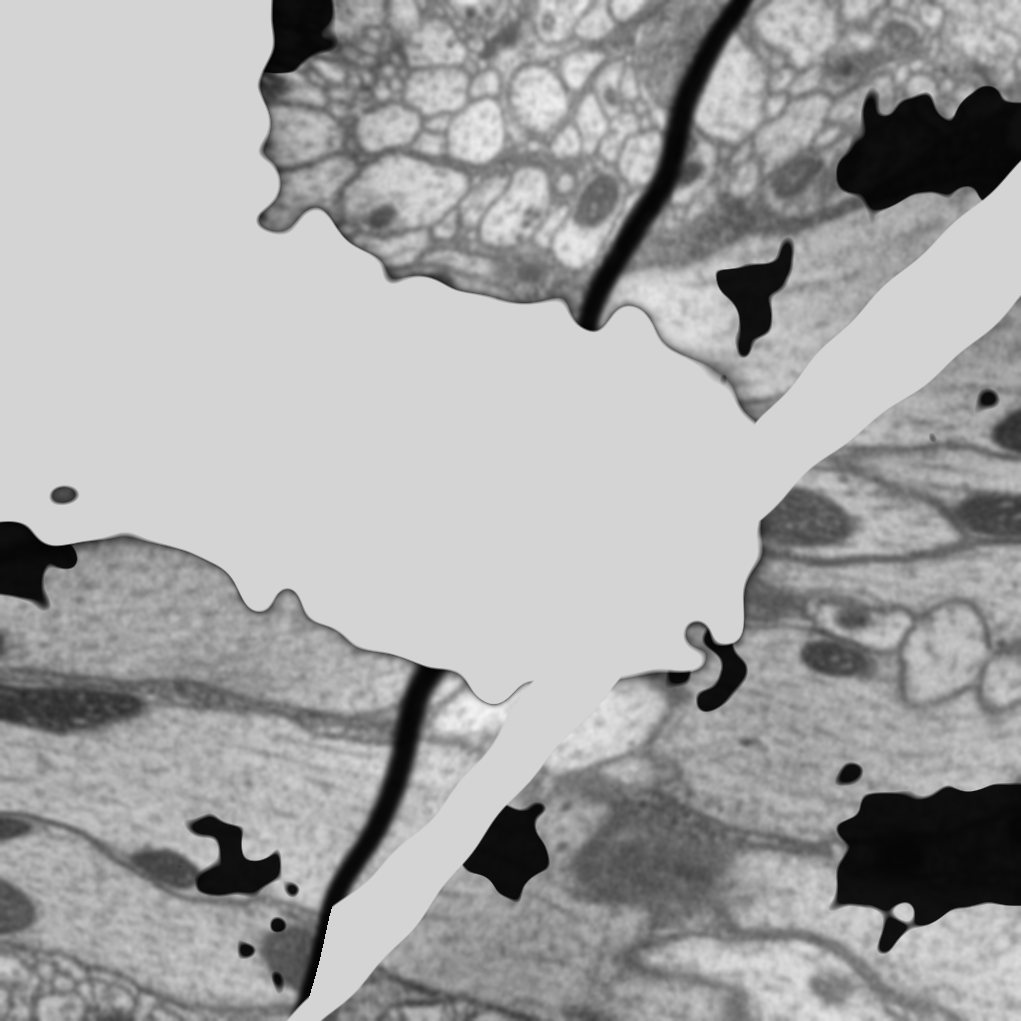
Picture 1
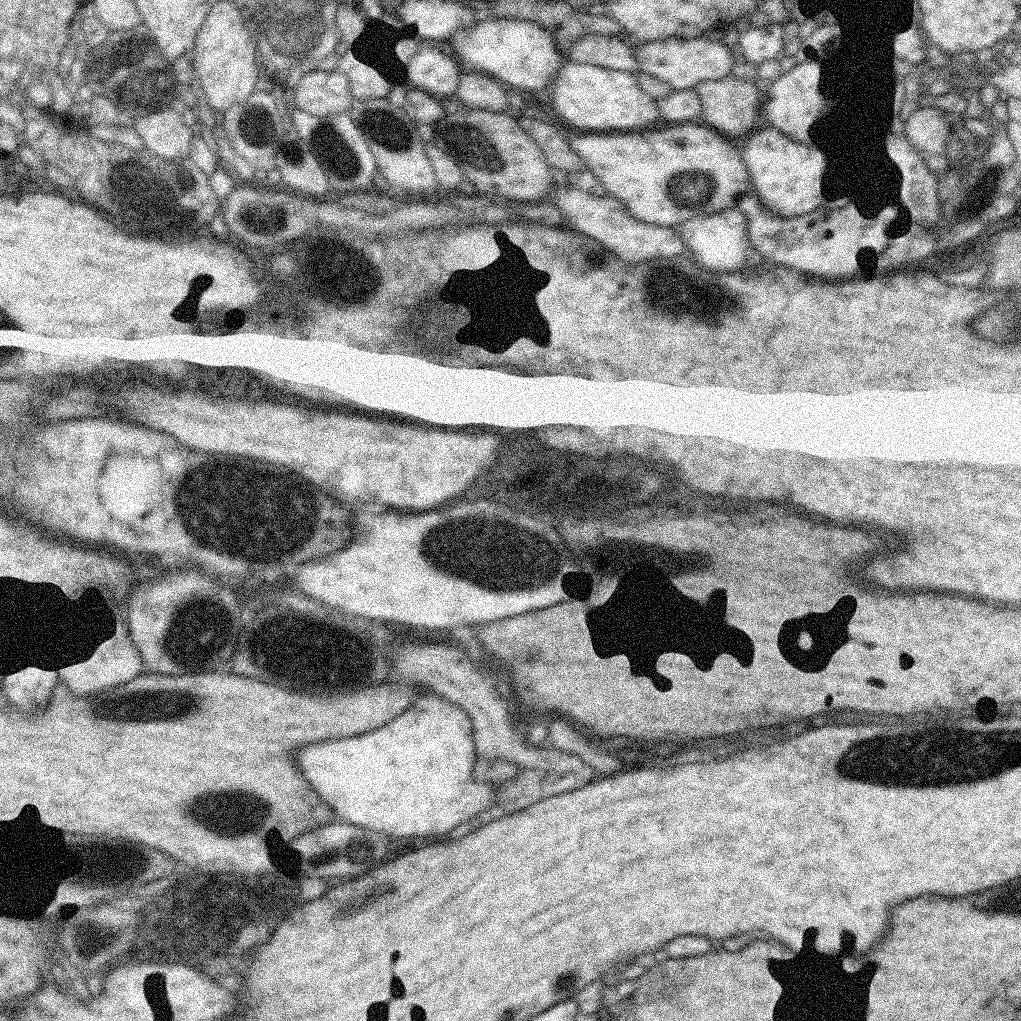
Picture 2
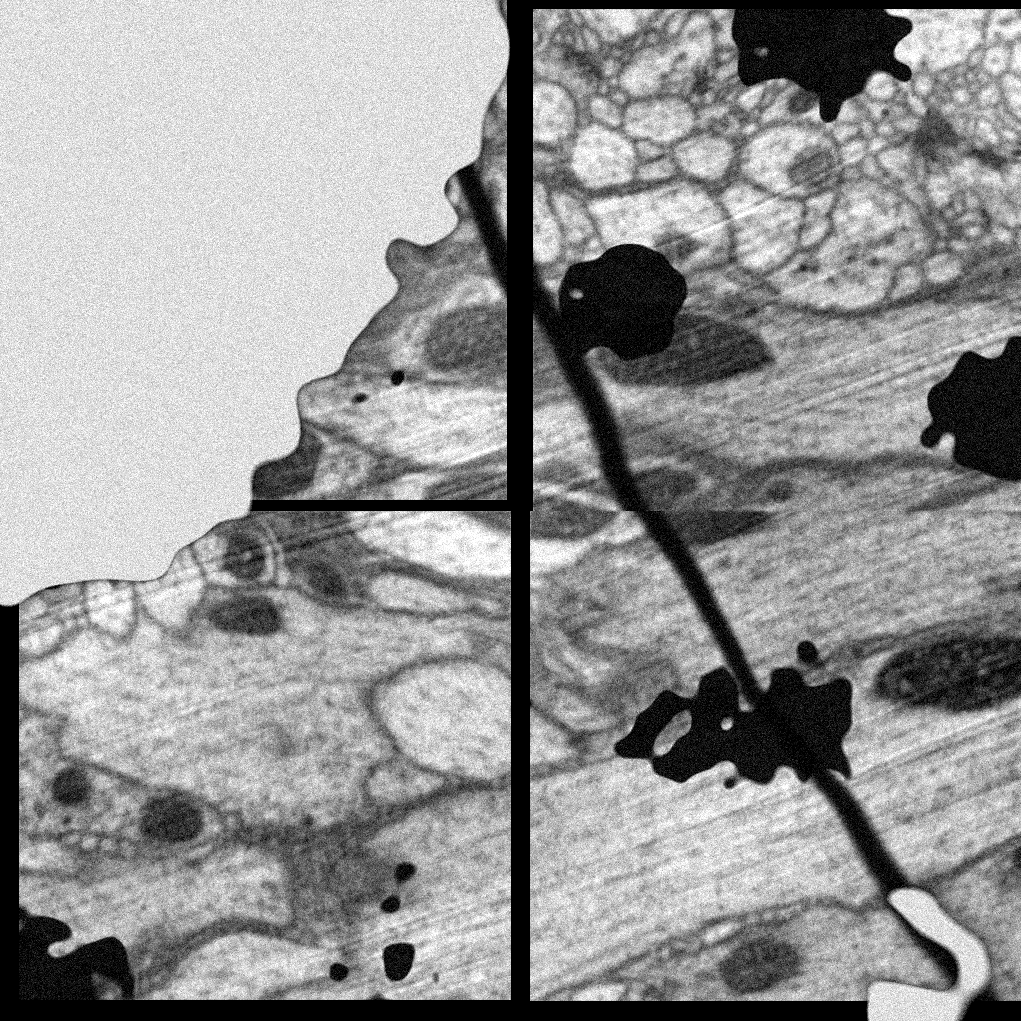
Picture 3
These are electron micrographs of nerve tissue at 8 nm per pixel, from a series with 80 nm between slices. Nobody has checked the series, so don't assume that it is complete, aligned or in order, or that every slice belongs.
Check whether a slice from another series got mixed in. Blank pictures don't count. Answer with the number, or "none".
none

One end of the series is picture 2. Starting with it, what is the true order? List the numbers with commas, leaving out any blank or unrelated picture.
2, 3, 1

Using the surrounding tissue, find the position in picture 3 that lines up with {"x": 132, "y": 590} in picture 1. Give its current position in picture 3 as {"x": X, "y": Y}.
{"x": 892, "y": 541}

